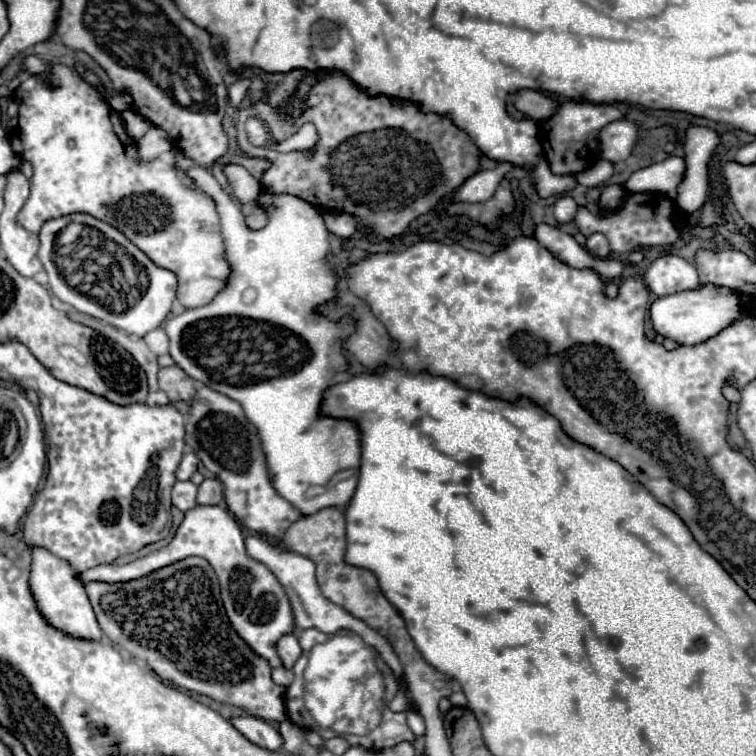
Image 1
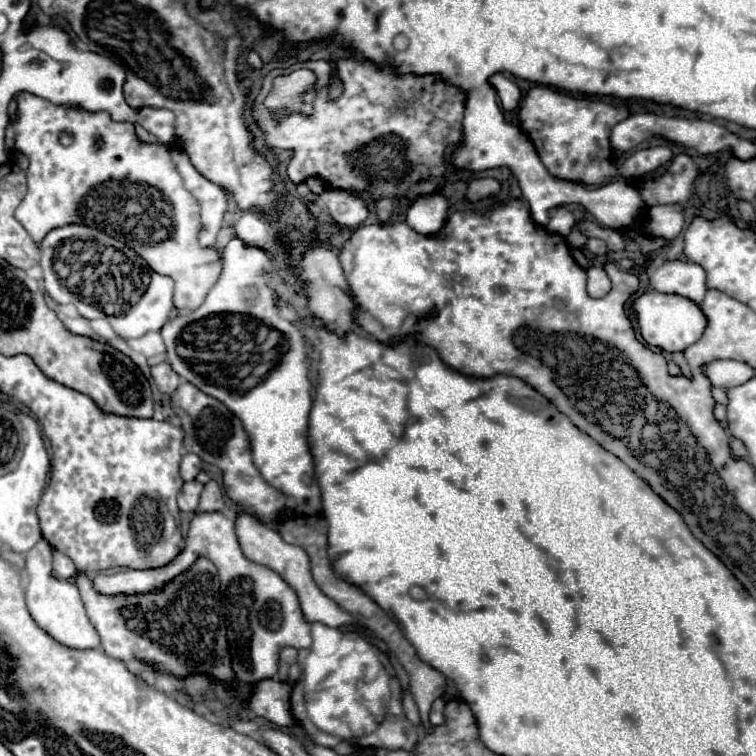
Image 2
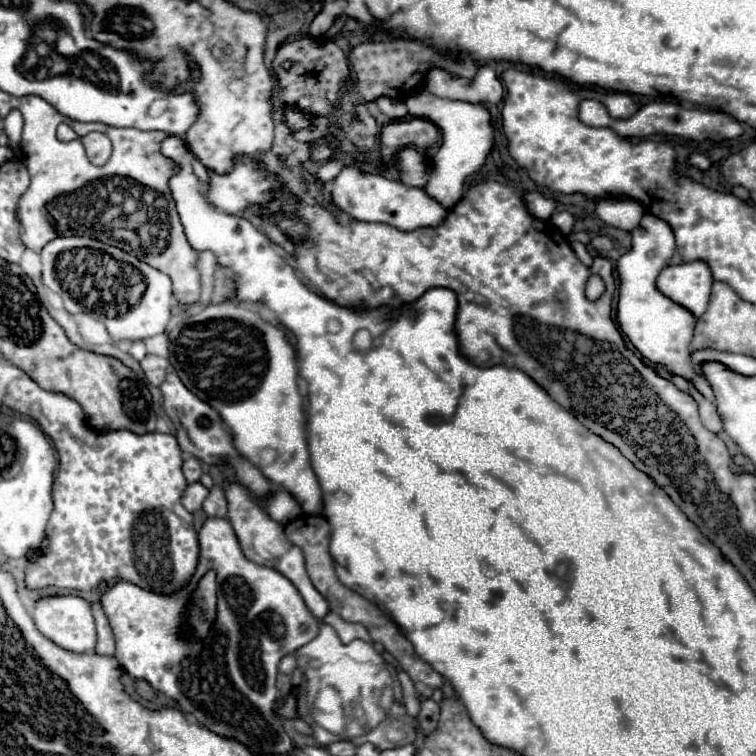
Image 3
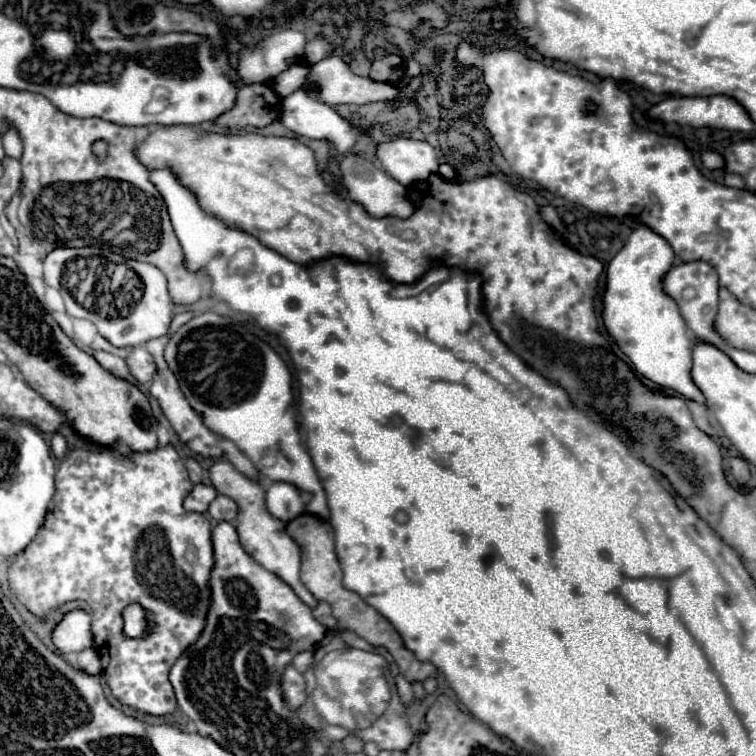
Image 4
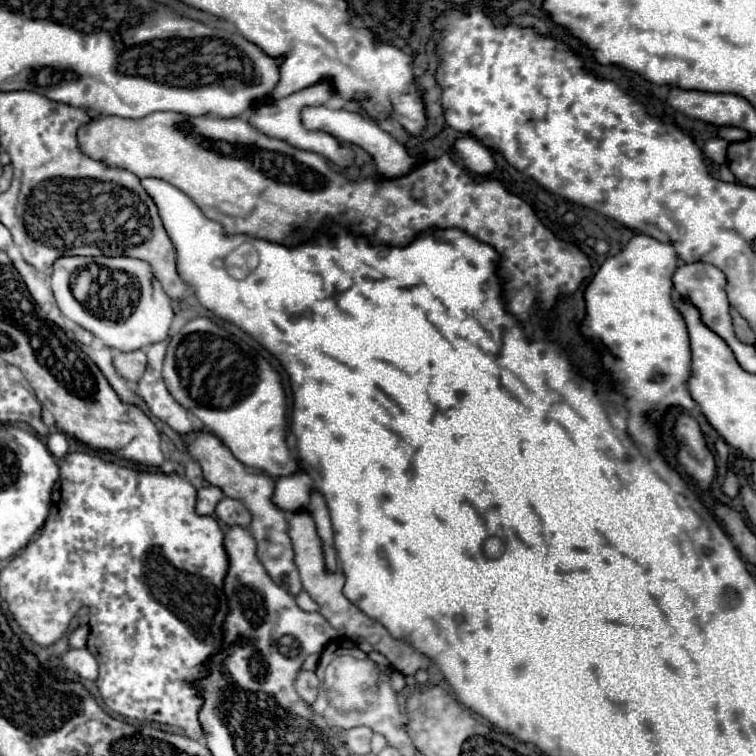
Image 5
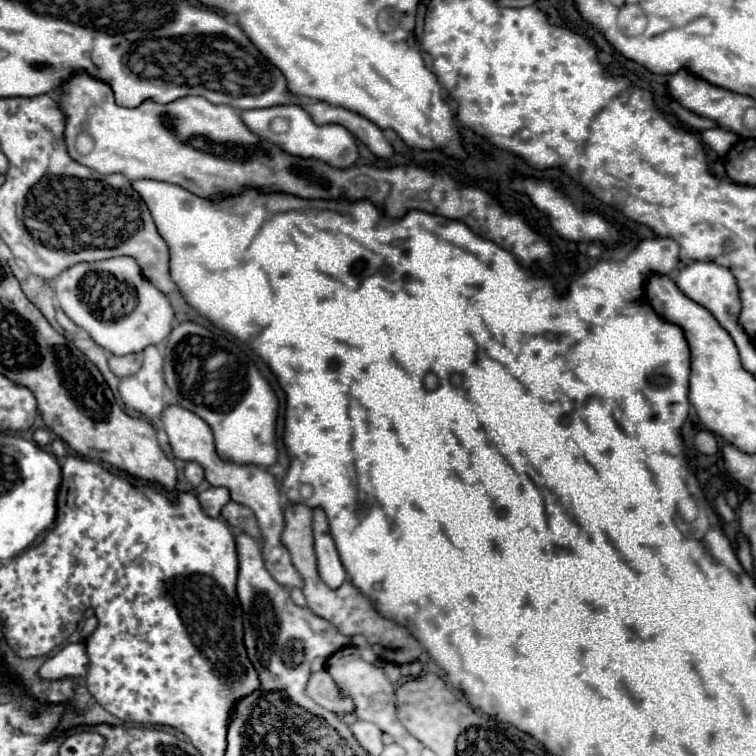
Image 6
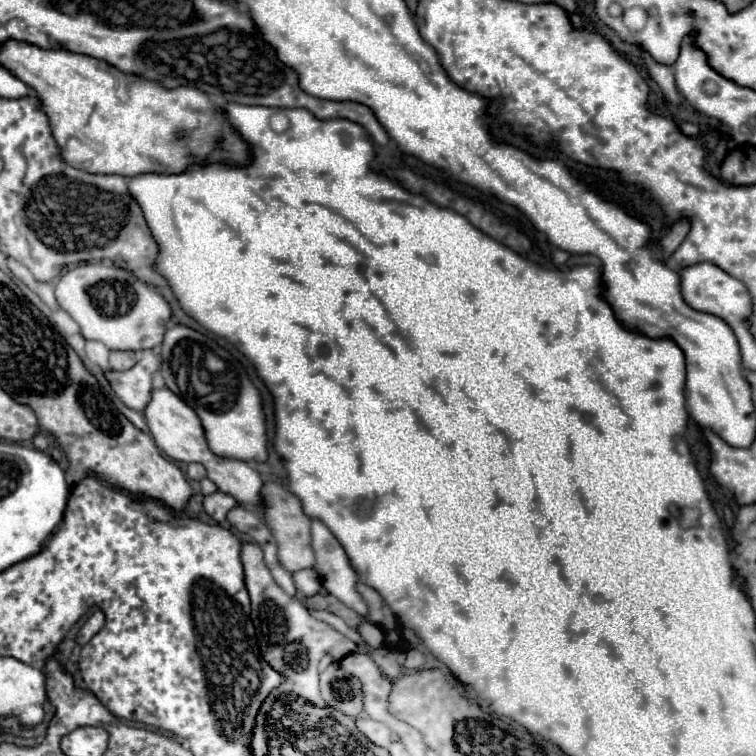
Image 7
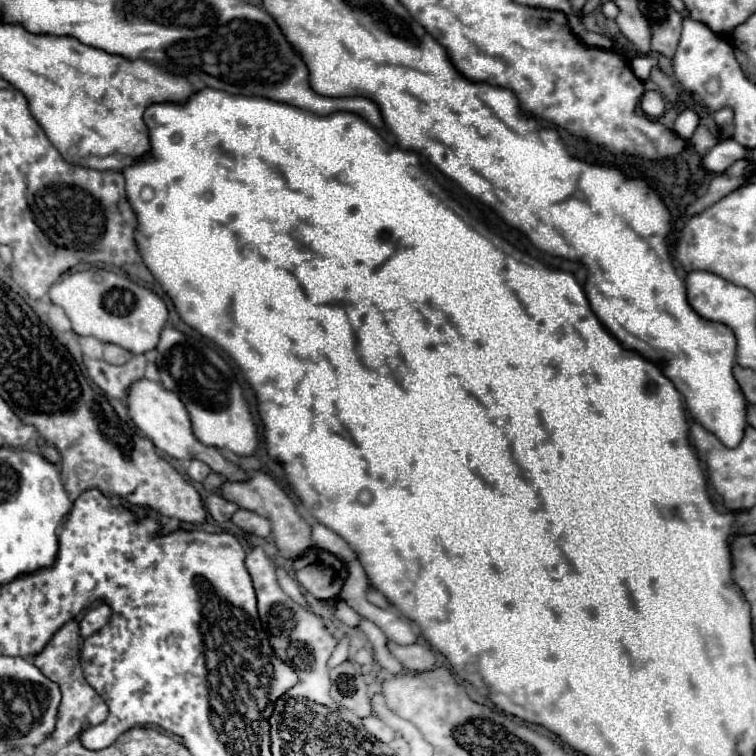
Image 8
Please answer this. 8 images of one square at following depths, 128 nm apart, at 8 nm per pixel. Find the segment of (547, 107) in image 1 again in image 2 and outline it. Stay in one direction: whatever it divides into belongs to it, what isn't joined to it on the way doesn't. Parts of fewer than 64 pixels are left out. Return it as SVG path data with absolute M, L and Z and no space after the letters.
M494 74L494 76L490 76L490 86L496 90L496 96L500 98L500 102L502 102L502 108L506 108L506 110L516 110L518 108L518 102L520 102L520 90L518 90L518 86L512 82L512 80L508 80L508 78L504 78L504 74Z

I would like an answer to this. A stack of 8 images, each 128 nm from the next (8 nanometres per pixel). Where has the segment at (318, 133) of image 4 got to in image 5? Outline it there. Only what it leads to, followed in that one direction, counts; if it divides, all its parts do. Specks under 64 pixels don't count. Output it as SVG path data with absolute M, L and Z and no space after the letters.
M312 106L310 108L310 125L303 126L308 130L334 132L334 136L338 136L338 140L364 148L376 160L378 172L382 176L402 176L402 172L410 172L410 168L414 168L414 164L418 164L418 160L414 160L402 144L398 144L388 132L380 130L380 126L376 122L372 122L371 118L359 112L344 109L330 110L326 106Z

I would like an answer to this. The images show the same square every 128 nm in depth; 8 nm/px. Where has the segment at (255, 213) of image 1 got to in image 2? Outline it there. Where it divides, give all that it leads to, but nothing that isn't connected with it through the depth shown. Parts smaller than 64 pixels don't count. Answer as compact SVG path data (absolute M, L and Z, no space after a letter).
M244 212L240 216L240 220L236 224L232 224L232 234L238 240L242 240L246 246L260 248L260 250L272 254L278 230L274 226L266 224L264 220L260 220L254 212Z

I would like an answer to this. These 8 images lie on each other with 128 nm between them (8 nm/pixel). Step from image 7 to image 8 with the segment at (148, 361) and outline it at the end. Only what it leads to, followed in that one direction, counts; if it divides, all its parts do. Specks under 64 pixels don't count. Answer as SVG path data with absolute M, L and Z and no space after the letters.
M142 354L132 356L122 366L112 366L104 360L92 360L92 358L84 358L84 362L92 382L112 398L124 398L126 388L134 380L144 378L144 368L146 368L146 358Z

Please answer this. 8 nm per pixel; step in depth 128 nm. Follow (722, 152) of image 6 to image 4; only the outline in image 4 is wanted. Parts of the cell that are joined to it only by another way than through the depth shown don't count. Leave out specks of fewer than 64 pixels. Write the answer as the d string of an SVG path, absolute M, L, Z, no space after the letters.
M708 150L708 152L704 152L704 154L702 154L702 164L704 164L706 168L710 168L710 170L724 168L724 158L722 158L718 152Z

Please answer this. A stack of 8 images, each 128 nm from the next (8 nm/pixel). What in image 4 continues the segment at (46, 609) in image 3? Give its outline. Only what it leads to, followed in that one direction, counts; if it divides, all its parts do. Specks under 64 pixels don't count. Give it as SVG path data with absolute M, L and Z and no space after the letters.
M84 610L68 612L62 622L54 628L52 634L54 644L58 650L70 654L70 652L82 652L92 646L92 632L90 632L90 614Z

